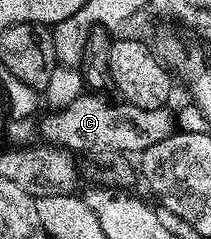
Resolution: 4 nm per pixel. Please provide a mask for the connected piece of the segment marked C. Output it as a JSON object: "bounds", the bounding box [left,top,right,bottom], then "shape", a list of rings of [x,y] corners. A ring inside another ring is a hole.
{"bounds":[41,95,175,155],"shape":[[[82,95],[67,107],[46,112],[41,121],[41,133],[45,136],[42,138],[50,145],[59,145],[70,151],[110,149],[126,155],[139,155],[175,131],[175,117],[168,108],[144,109],[105,100],[109,99],[101,95]]]}

